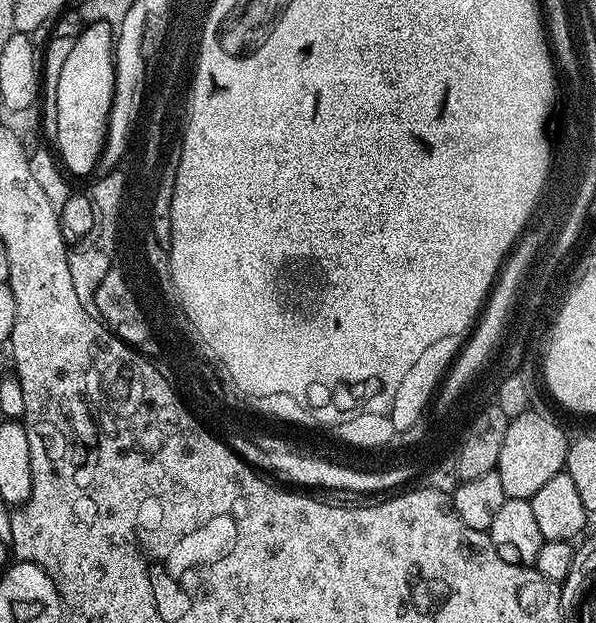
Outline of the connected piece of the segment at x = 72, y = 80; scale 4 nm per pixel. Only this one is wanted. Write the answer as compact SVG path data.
M96 25L78 31L70 42L67 61L59 69L59 78L63 82L59 84L59 141L55 151L70 176L89 175L96 169L107 142L113 86L117 83L115 33Z

